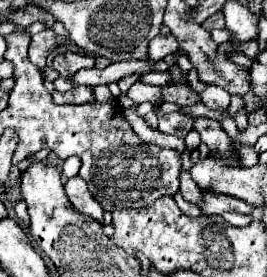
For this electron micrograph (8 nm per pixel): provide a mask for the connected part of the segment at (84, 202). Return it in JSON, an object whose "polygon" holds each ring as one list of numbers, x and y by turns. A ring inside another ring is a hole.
{"polygon":[[82,177,68,179,66,193,68,193,68,199,70,199,70,203,76,211,80,211,84,215,90,215,96,221,102,221,104,209,98,205,98,201,94,201,94,197,90,195,90,191,86,187,86,181]]}

